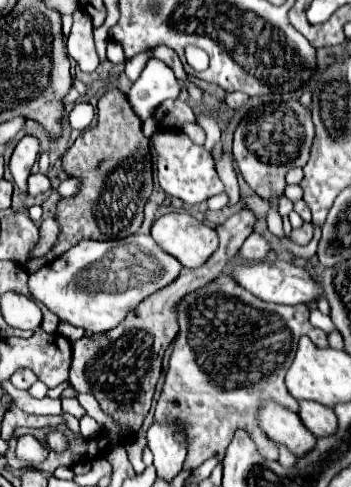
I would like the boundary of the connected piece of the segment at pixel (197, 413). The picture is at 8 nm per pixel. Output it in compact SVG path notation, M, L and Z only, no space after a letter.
M220 275L216 281L208 283L204 291L196 291L180 303L178 307L180 331L174 341L170 369L166 373L166 383L156 405L154 421L174 423L180 429L180 433L186 437L188 441L186 469L200 467L208 457L216 453L224 457L224 451L238 427L246 427L246 431L252 435L254 443L258 445L258 451L266 459L272 461L278 459L278 445L272 439L268 439L268 435L260 429L256 413L264 401L274 401L298 413L298 401L288 393L284 385L284 375L296 355L298 339L302 335L308 335L316 347L328 347L326 333L322 329L312 327L308 315L310 311L306 305L290 307L290 305L260 301L250 291L244 291L244 287L240 287L230 275Z

